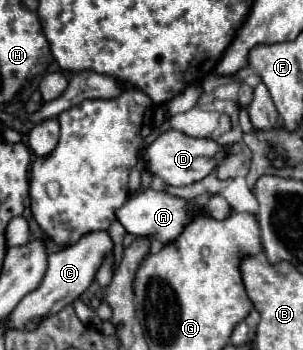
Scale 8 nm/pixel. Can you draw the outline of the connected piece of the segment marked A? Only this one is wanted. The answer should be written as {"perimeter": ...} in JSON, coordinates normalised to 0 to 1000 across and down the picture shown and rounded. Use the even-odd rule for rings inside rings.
{"perimeter":[[[482,540],[475,551],[462,551],[449,563],[429,557],[422,574],[409,580],[409,591],[383,603],[383,620],[416,649],[416,660],[436,671],[488,671],[502,689],[521,683],[528,694],[561,694],[594,671],[607,643],[634,626],[634,603],[627,609],[607,603],[614,586],[620,586],[620,574],[607,574],[607,569],[568,563],[568,557],[515,546],[515,540]]]}

